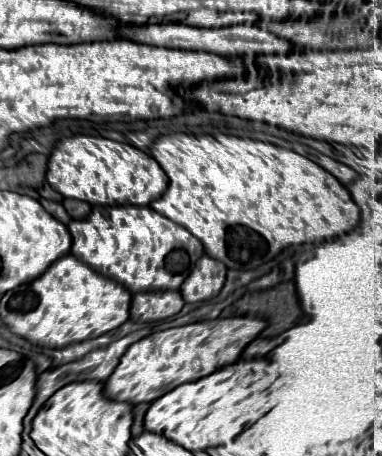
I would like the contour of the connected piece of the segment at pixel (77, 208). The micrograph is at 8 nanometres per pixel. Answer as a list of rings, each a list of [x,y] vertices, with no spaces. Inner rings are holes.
[[[63,199],[63,207],[67,209],[71,219],[85,219],[91,211],[89,203],[83,203],[83,201],[77,201],[77,199]]]

